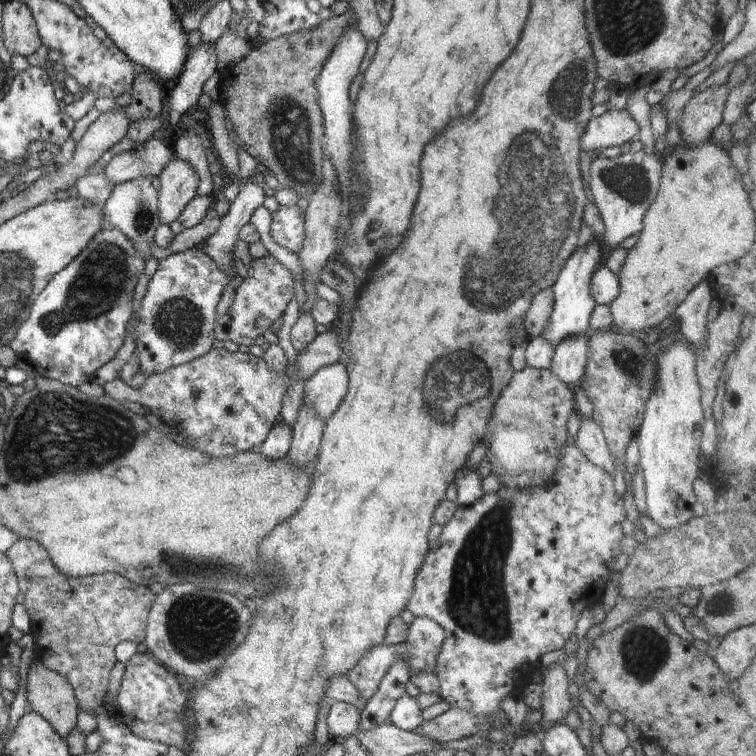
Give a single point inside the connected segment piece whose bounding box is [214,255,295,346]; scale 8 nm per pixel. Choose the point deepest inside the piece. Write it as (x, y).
(261, 299)

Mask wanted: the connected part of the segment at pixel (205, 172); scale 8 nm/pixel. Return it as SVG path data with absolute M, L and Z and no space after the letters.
M192 131L183 134L174 146L174 157L184 162L188 162L193 170L199 176L199 185L197 194L200 196L215 196L215 189L212 182L212 174L208 169L208 161L206 160L205 148L202 146L200 136Z

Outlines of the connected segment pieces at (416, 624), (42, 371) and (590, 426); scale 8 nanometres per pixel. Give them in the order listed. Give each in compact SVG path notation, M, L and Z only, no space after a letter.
M416 617L409 624L405 642L408 642L408 646L410 646L408 662L410 662L410 668L414 674L434 672L436 658L438 658L445 638L444 629L432 618Z
M116 227L101 229L70 264L57 272L33 302L28 318L17 330L10 348L33 365L35 374L77 387L84 379L94 379L96 370L110 362L124 342L126 324L132 318L132 296L138 277L144 272L144 258L138 255L130 239Z
M581 416L581 424L574 436L575 445L594 466L602 468L608 474L614 474L614 459L605 441L600 424L592 420L593 416Z

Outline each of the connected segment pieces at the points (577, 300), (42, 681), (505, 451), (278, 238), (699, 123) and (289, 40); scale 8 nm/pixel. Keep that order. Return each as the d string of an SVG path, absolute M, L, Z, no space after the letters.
M594 239L584 247L578 247L564 264L558 278L553 286L554 310L548 318L546 330L541 338L548 340L552 346L558 346L564 338L582 334L584 330L589 330L589 320L596 306L592 294L590 294L590 279L592 274L599 267L601 251L598 240Z
M34 659L28 668L26 688L29 709L34 709L34 712L43 716L60 738L65 739L74 728L77 728L79 706L72 685L64 676L46 668L40 660Z
M532 366L524 367L520 371L514 371L513 376L508 383L506 388L503 388L500 397L494 404L494 410L492 410L492 414L488 419L488 430L487 435L484 436L483 442L486 444L486 455L488 456L488 460L490 460L490 464L492 464L491 472L494 472L498 478L501 478L502 482L504 482L505 486L510 486L510 488L535 488L536 486L540 486L540 484L546 484L550 478L552 478L552 474L554 474L554 470L558 468L558 462L560 462L560 454L562 454L562 448L566 446L566 422L568 422L568 416L572 414L572 410L574 409L573 396L571 395L570 389L562 380L558 380L558 376L554 376L549 369L542 368L532 368Z
M280 206L271 214L270 236L286 250L299 254L304 244L305 214L296 206Z
M715 84L686 103L682 119L682 143L698 144L711 138L712 130L723 120L730 91L726 84Z
M349 9L341 15L334 16L331 18L321 21L315 28L308 28L306 30L301 30L299 33L292 32L288 35L282 35L272 40L265 41L258 48L252 47L252 50L234 66L234 79L232 88L230 89L227 98L227 103L225 105L227 111L227 117L229 118L230 126L232 127L232 133L237 139L238 144L243 145L243 147L251 154L258 163L264 164L266 168L274 174L277 178L281 188L294 188L296 194L301 197L306 197L306 200L312 198L312 194L322 186L324 182L324 153L322 150L322 140L323 140L323 114L321 113L320 107L318 106L318 92L316 92L316 78L324 66L324 62L328 60L328 56L332 54L332 48L336 46L336 42L342 38L342 34L346 32L346 26L352 24L352 16L350 16Z

